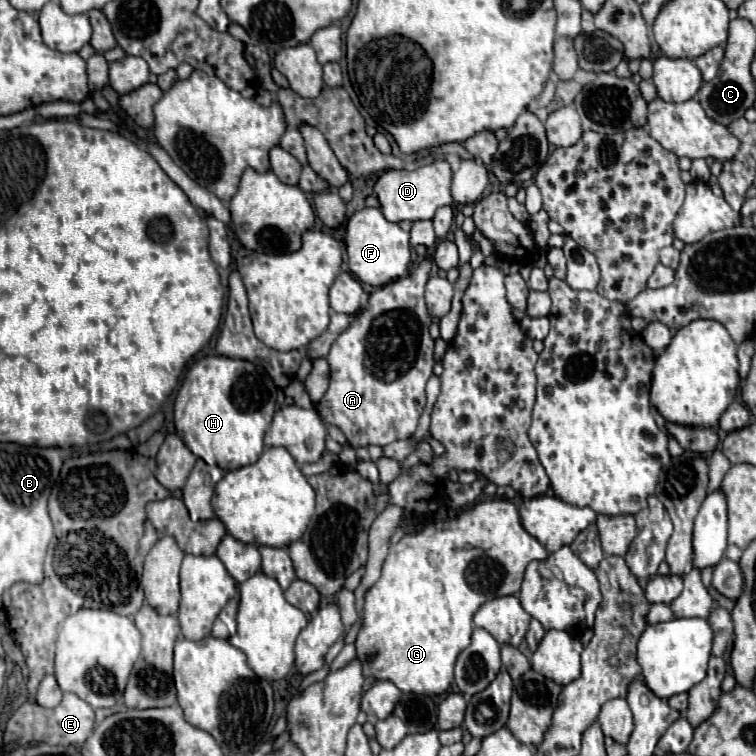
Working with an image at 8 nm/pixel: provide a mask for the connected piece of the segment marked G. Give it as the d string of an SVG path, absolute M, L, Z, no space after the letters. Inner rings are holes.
M506 499L480 501L472 509L460 511L450 521L432 521L426 529L392 543L380 579L366 593L364 621L356 639L356 653L362 661L366 661L368 655L374 655L374 661L366 661L364 675L390 681L402 693L446 693L454 681L456 657L462 649L466 649L466 645L470 645L474 631L472 617L478 607L496 597L516 595L520 591L526 565L534 559L546 557L548 551L544 545L522 527L518 507Z

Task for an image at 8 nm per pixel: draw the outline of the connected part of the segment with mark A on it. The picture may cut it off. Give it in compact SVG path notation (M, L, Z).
M424 259L406 279L392 281L374 291L368 297L366 311L334 341L328 353L330 387L316 403L316 411L324 421L340 427L354 449L366 445L384 447L398 439L410 439L416 431L418 419L426 405L424 387L432 377L434 367L434 339L428 333L432 317L424 303L424 285L428 281L428 273L430 261Z

